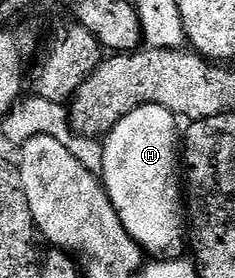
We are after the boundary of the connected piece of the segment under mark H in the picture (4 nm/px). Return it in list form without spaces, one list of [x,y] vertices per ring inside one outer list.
[[[144,105],[143,107],[137,107],[132,109],[132,113],[128,113],[123,117],[120,122],[111,129],[109,135],[105,136],[104,142],[106,143],[102,147],[102,171],[100,170],[100,178],[102,183],[106,188],[106,192],[111,199],[115,209],[119,213],[120,221],[123,222],[124,229],[127,233],[138,243],[139,247],[143,252],[149,253],[151,251],[151,256],[162,257],[170,251],[173,247],[178,247],[187,238],[188,231],[184,224],[187,222],[188,215],[184,210],[184,191],[180,186],[180,127],[178,131],[179,120],[176,116],[170,112],[168,109],[164,109],[160,105]]]

